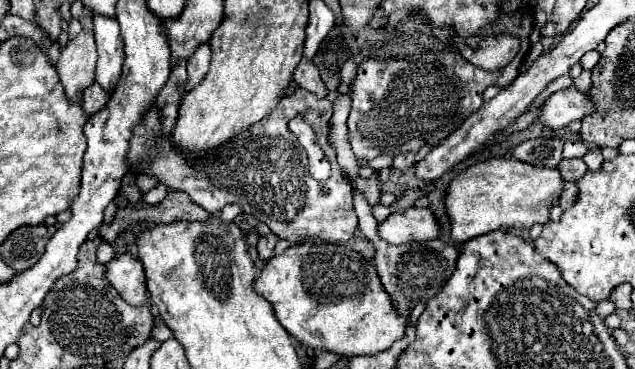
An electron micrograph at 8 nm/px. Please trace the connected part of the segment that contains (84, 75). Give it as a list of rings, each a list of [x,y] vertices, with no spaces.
[[[82,31],[76,39],[68,43],[74,43],[74,47],[70,47],[74,51],[62,53],[60,63],[56,63],[56,71],[66,91],[66,97],[72,103],[78,103],[84,97],[84,89],[94,83],[96,43],[92,31]]]

